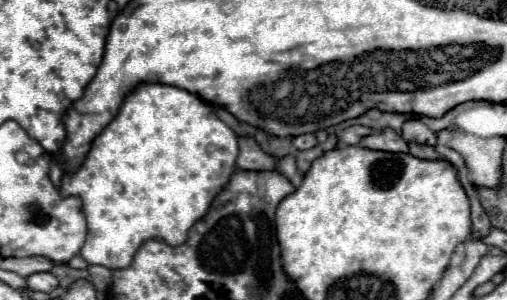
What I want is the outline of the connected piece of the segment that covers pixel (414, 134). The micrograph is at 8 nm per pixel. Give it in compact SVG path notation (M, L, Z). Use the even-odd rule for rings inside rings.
M412 118L412 120L404 122L402 136L404 136L406 142L414 140L418 144L428 144L428 146L436 144L436 134L422 120L418 120L418 118Z

